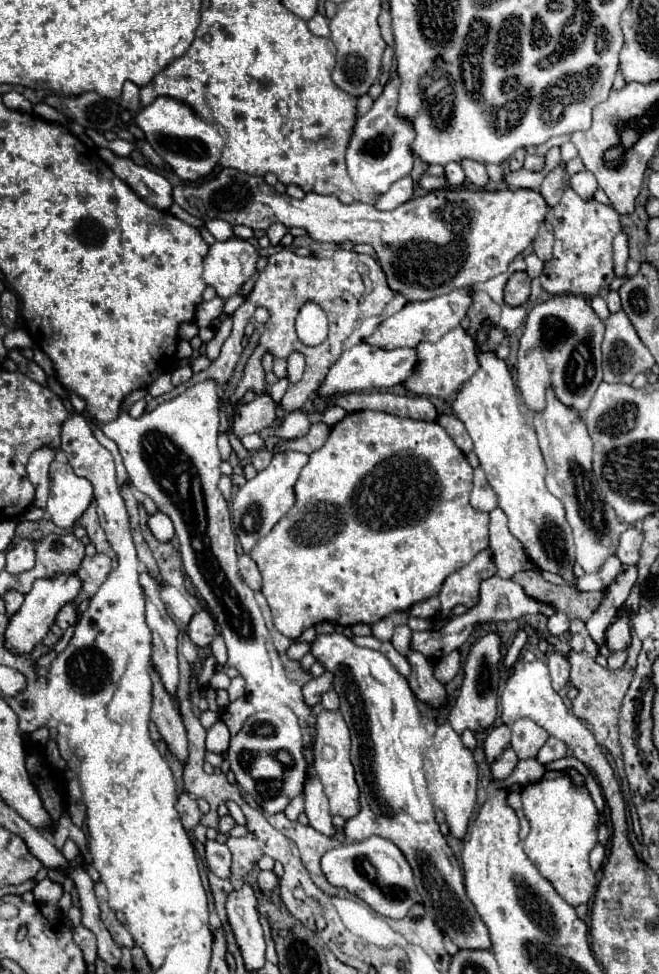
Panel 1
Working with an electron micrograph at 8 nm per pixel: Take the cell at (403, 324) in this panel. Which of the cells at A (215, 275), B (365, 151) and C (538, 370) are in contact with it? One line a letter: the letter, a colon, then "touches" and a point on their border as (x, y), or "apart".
A: apart
B: apart
C: apart

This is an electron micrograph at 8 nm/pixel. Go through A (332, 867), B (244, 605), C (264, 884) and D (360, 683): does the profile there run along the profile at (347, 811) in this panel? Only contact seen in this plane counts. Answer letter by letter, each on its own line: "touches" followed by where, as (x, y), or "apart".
A: apart
B: touches (315, 768)
C: apart
D: touches (352, 764)

